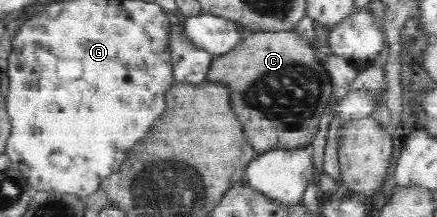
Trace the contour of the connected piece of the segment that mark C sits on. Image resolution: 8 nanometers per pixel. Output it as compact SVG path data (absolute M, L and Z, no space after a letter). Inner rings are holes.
M293 31L255 32L245 36L237 47L214 58L206 75L207 81L225 84L231 91L231 105L243 123L245 137L258 154L273 148L302 148L311 146L319 129L321 115L333 95L334 85L313 45Z

